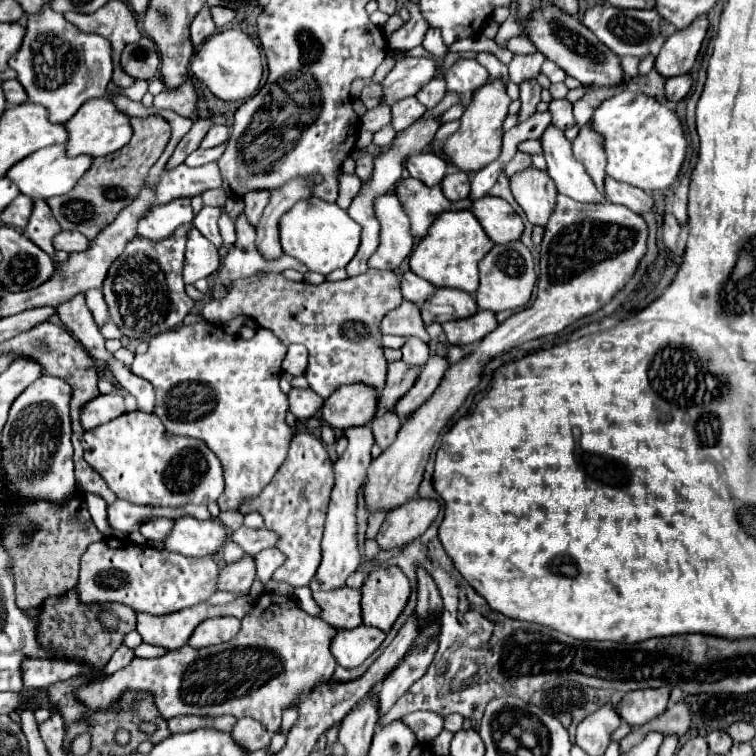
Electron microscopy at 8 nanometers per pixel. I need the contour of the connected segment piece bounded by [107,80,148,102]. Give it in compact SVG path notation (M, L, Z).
M136 80L135 83L128 88L117 87L115 83L109 83L107 87L107 93L119 93L119 95L125 95L133 101L141 101L141 97L148 91L148 81Z

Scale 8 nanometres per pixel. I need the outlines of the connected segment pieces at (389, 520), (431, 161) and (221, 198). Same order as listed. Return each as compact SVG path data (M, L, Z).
M411 499L405 507L395 507L387 513L379 535L375 537L381 549L403 547L423 535L439 513L439 503L433 499Z
M421 151L421 153L411 155L407 159L405 167L413 179L419 179L429 187L441 183L441 179L445 177L445 171L447 171L445 159L431 151Z
M223 189L205 191L201 197L203 197L203 205L209 205L209 207L223 207L227 201L227 195Z

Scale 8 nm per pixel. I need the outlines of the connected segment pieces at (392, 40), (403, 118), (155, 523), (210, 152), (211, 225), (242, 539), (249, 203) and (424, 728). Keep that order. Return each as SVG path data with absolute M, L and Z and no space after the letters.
M407 3L407 9L411 13L411 19L393 35L389 37L388 47L398 48L403 51L411 51L413 47L421 45L425 39L425 33L429 29L427 21L421 17L421 11L417 7L417 3Z
M409 97L409 99L397 101L391 107L391 111L393 111L393 129L401 131L411 123L415 123L419 117L423 117L425 107L421 107L421 103L415 97Z
M149 519L147 523L141 525L141 533L147 541L151 543L163 543L165 535L169 535L169 531L173 531L173 521L171 519Z
M225 145L213 147L213 149L195 149L195 151L185 159L185 165L187 165L187 167L199 167L199 165L217 161L217 159L221 157L223 149L225 149Z
M202 208L193 219L193 227L197 227L197 231L201 231L201 235L205 235L217 249L221 248L223 240L220 235L218 221L221 217L220 208Z
M239 527L237 531L233 531L231 539L235 543L239 543L243 547L243 551L249 553L249 555L257 555L265 547L275 547L277 545L277 535L273 535L273 531L269 531L265 527L263 529Z
M253 191L243 197L245 217L249 219L249 223L253 223L253 227L257 227L267 201L269 201L269 191Z
M431 711L411 713L403 721L413 729L417 739L425 745L431 743L431 739L435 739L443 731L443 717L437 713L431 713Z

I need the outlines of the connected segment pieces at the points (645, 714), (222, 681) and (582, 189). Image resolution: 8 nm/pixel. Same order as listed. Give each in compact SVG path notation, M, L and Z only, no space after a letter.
M659 687L659 689L645 689L645 691L629 691L623 695L619 705L615 707L617 713L621 715L621 721L631 725L633 729L649 723L661 711L665 711L667 701L669 701L669 689Z
M265 593L241 621L241 631L231 641L205 649L185 645L159 659L133 659L131 665L101 683L95 681L83 687L77 697L89 709L107 709L125 689L149 691L165 719L175 715L235 715L237 719L253 717L263 721L267 731L275 731L287 705L333 675L337 661L329 651L329 643L335 633L325 621L305 613L293 597Z
M549 125L541 137L547 173L555 181L559 193L581 201L581 203L605 203L607 197L597 191L593 181L589 179L585 167L573 159L571 143L565 139L563 131L555 125Z

